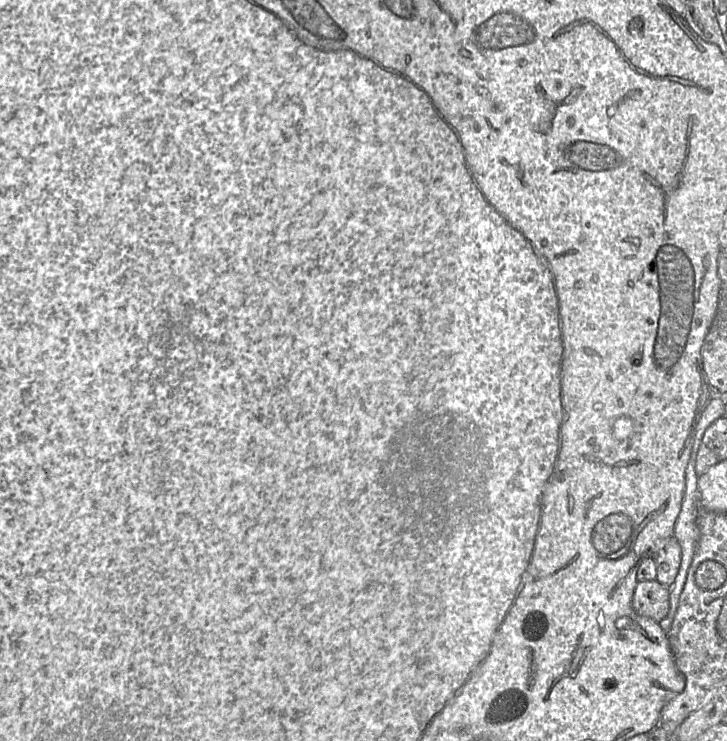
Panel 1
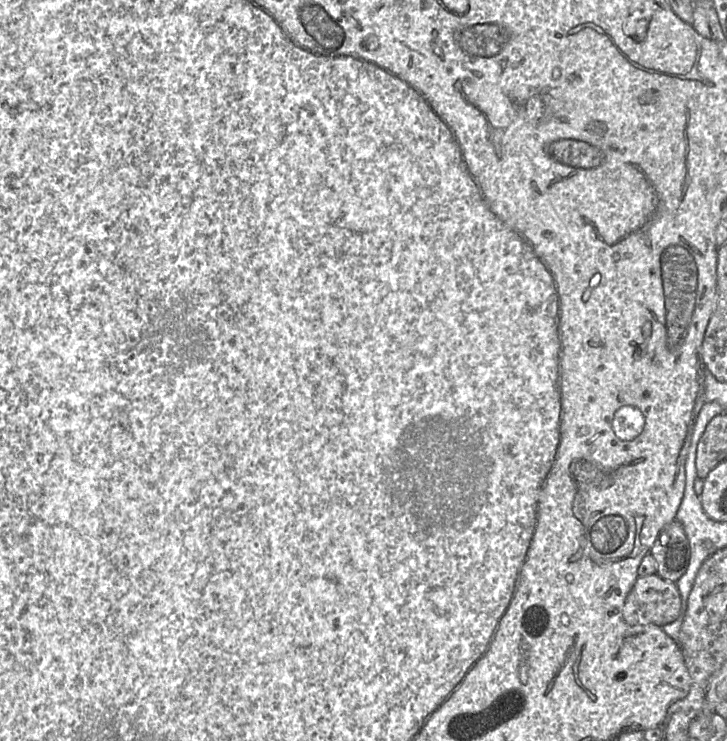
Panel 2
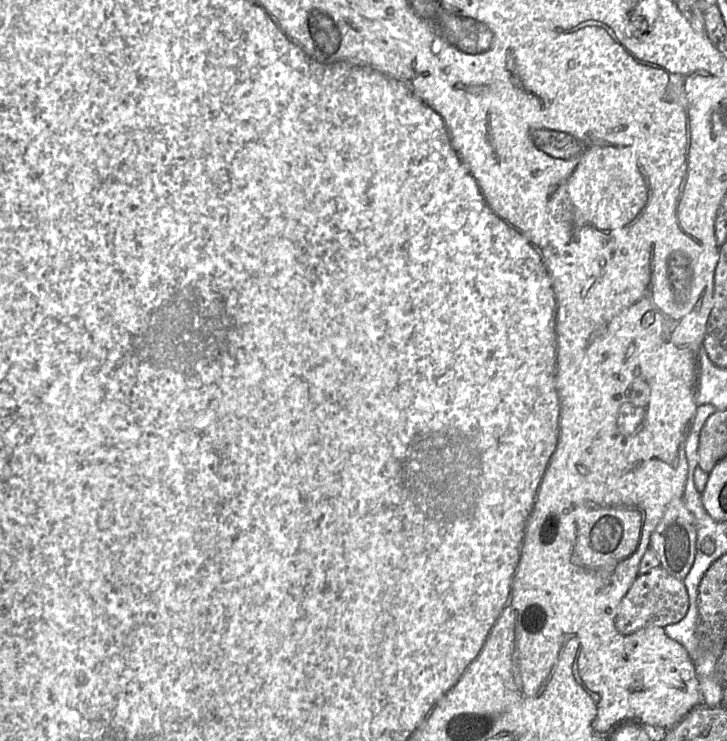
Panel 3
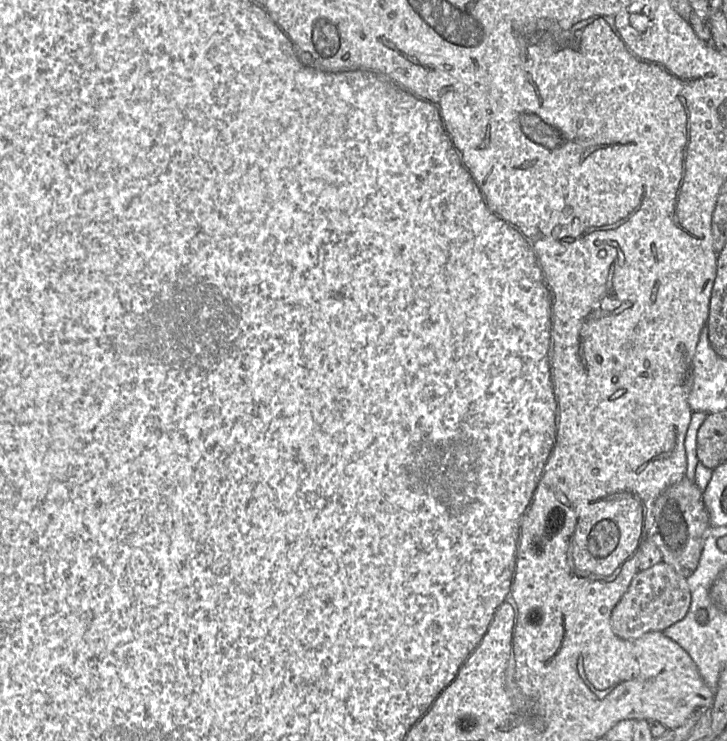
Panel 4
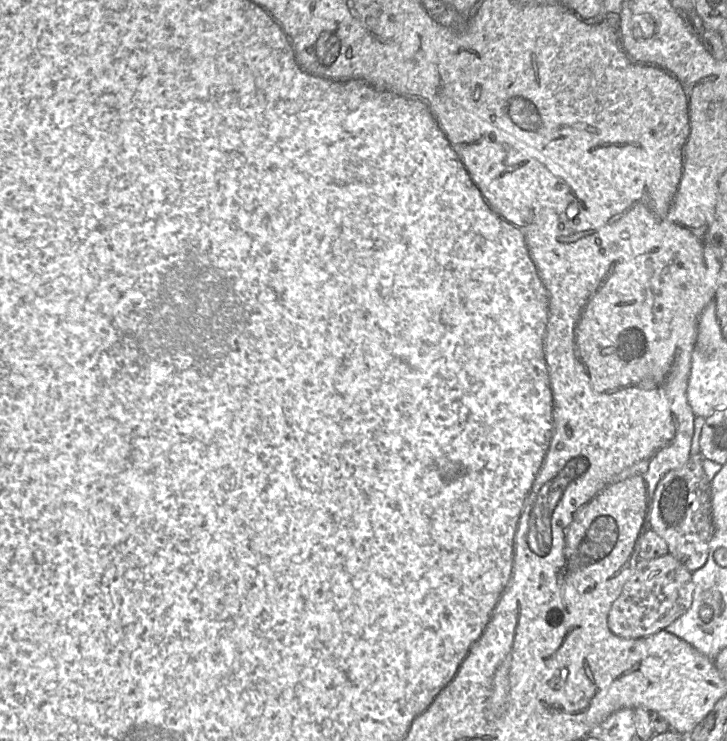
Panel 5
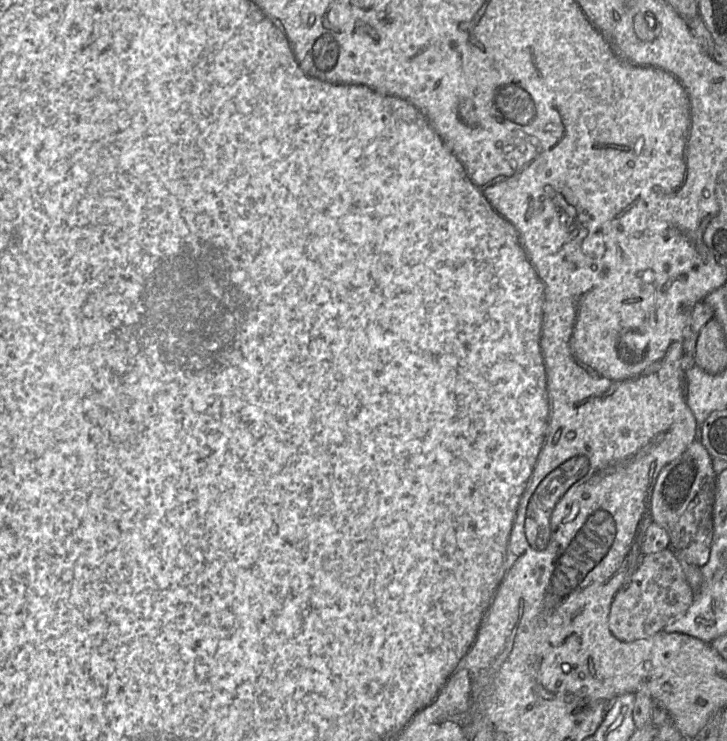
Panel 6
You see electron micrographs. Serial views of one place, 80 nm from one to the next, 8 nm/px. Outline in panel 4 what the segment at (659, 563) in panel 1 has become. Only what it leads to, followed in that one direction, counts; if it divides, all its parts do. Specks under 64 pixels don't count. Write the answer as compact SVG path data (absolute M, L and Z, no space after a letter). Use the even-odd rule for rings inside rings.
M684 477L657 497L648 523L648 538L659 548L662 561L686 578L697 568L711 525L702 495L696 483Z

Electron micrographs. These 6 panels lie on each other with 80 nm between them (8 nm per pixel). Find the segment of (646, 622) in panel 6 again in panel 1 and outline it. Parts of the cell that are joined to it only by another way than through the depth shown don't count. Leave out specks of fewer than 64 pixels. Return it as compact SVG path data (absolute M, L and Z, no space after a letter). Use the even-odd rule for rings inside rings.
M656 579L638 581L632 597L632 606L637 614L658 623L669 611L669 589Z

